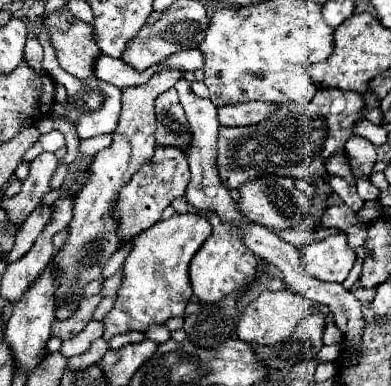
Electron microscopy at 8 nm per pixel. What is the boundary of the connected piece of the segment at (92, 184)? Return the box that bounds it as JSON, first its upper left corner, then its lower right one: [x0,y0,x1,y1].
[52,70,182,312]

